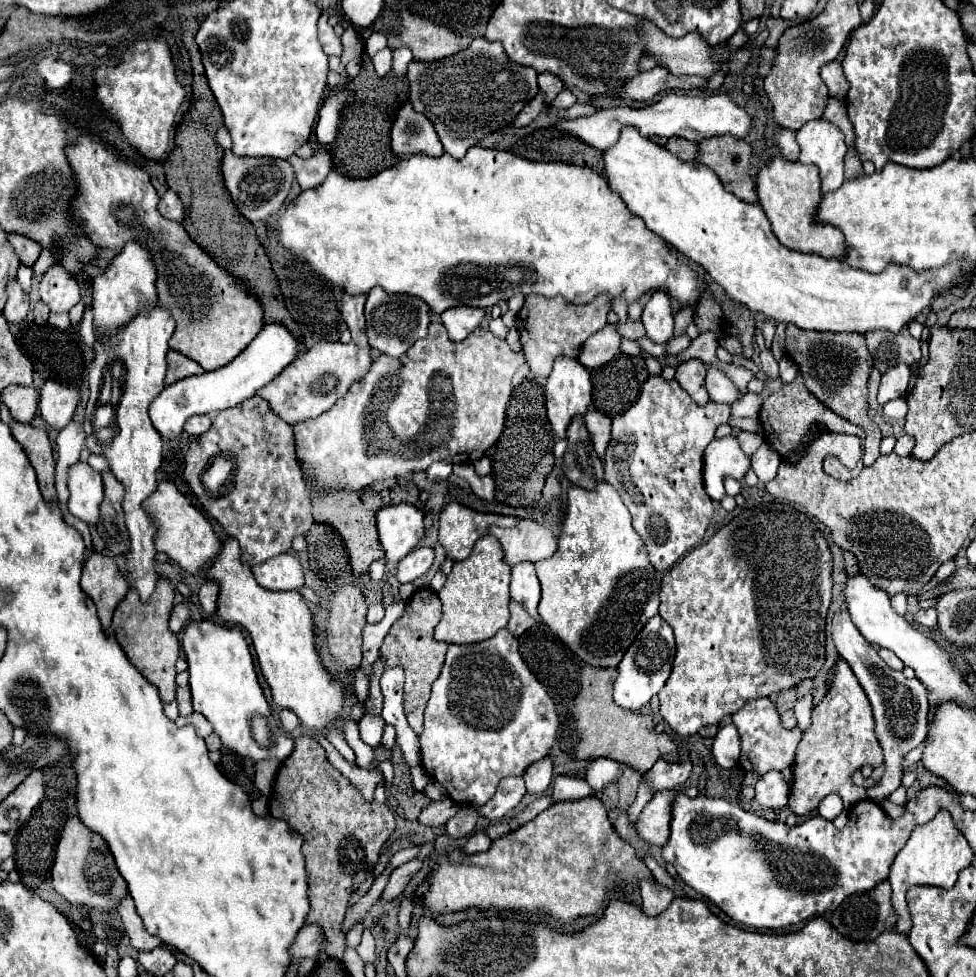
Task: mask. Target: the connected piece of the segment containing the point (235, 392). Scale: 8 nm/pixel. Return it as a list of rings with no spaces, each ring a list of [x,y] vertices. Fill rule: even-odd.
[[[267,324],[257,334],[257,338],[227,366],[217,368],[213,372],[203,372],[199,376],[183,378],[171,386],[167,386],[151,404],[149,416],[153,418],[153,426],[159,430],[159,434],[165,440],[177,440],[183,432],[183,424],[189,416],[195,414],[209,414],[209,412],[221,412],[227,408],[233,408],[241,404],[243,400],[255,396],[255,392],[263,386],[267,386],[277,374],[281,374],[283,368],[287,368],[299,354],[301,344],[285,328],[283,324]]]

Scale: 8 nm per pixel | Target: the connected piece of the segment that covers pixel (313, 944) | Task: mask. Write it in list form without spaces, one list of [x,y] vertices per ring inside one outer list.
[[[319,924],[305,926],[297,934],[297,938],[295,938],[295,944],[293,944],[293,950],[291,950],[293,960],[299,960],[299,958],[317,958],[323,940],[325,940],[325,934],[323,934]]]

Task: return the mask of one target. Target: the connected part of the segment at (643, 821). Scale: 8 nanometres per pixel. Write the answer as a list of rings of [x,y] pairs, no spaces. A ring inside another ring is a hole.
[[[681,790],[655,792],[653,800],[643,808],[637,820],[637,832],[647,844],[663,846],[667,842],[671,832],[671,802],[675,802],[675,794],[681,794]]]

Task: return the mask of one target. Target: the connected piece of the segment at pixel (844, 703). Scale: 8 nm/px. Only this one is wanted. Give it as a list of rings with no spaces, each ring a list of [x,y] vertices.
[[[843,658],[835,662],[835,678],[825,698],[811,712],[811,726],[805,730],[805,736],[799,744],[797,758],[793,764],[795,782],[789,794],[789,808],[795,816],[811,814],[821,798],[835,792],[843,798],[845,806],[851,808],[855,802],[865,800],[865,788],[857,788],[851,784],[851,774],[861,766],[881,766],[883,752],[875,736],[875,722],[871,714],[871,704],[867,702],[867,694],[863,694],[855,674]]]

